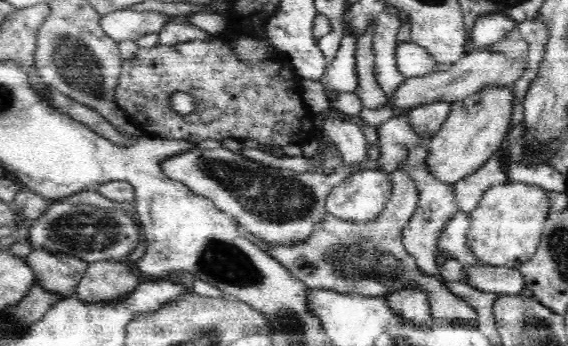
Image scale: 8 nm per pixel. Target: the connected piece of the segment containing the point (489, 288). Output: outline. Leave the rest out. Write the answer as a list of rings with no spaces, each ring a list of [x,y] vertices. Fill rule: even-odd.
[[[493,265],[464,266],[467,284],[482,294],[517,295],[525,288],[525,277],[517,268],[498,267]]]

